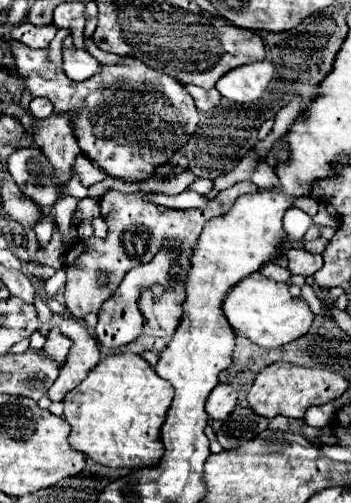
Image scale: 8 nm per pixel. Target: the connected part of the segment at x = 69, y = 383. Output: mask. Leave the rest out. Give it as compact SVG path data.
M64 319L60 323L60 329L66 337L72 339L72 349L68 355L68 361L60 371L60 377L54 381L52 389L48 391L48 397L52 401L62 401L66 393L72 391L80 381L86 377L86 373L98 365L100 351L94 337L88 335L86 327L82 325L82 319Z

